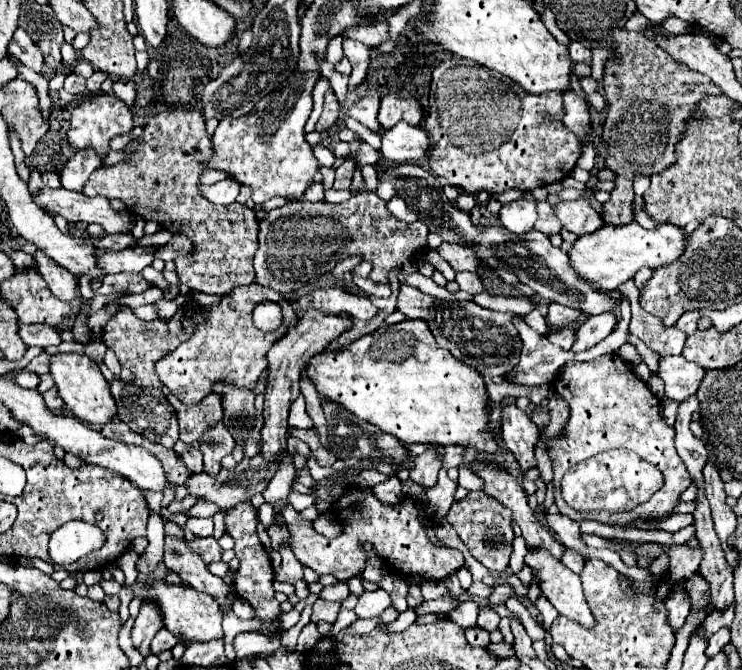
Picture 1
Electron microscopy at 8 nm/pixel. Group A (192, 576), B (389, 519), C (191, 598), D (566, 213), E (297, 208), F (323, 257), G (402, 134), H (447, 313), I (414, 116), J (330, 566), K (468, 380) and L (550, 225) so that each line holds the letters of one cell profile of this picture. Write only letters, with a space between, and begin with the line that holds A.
A
B J
C
D
E F
G
H
I
K
L

